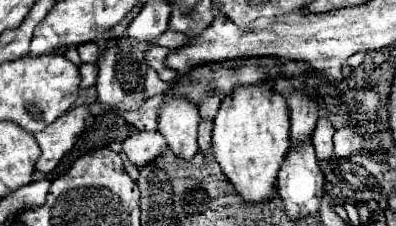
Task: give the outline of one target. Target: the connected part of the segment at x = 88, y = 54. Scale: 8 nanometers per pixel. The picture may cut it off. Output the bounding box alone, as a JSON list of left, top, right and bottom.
[78,42,100,62]

